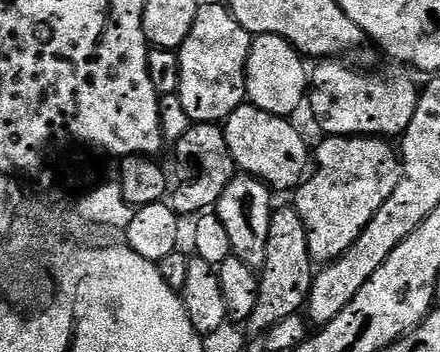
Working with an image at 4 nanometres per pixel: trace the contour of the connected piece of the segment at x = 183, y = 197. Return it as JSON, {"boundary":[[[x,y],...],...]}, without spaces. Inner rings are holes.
{"boundary":[[[191,123],[188,131],[179,135],[175,143],[175,175],[173,171],[173,182],[169,187],[169,202],[171,208],[181,217],[198,216],[208,209],[214,208],[219,202],[221,193],[225,193],[227,186],[237,174],[237,168],[233,157],[229,153],[226,130],[218,123]]]}

